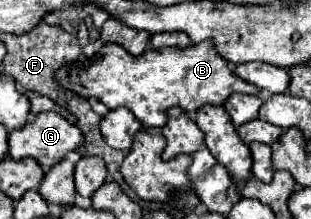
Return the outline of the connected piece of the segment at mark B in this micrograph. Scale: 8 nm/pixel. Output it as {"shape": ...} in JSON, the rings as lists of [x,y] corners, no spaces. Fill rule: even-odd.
{"shape":[[[204,40],[188,48],[146,50],[142,56],[130,56],[118,44],[104,44],[104,48],[94,56],[94,60],[90,60],[86,68],[76,66],[70,72],[68,68],[62,68],[58,70],[56,80],[84,98],[90,96],[98,98],[110,110],[128,108],[146,128],[150,126],[162,128],[168,120],[166,110],[172,106],[180,106],[186,112],[196,112],[206,104],[222,106],[226,98],[234,92],[258,96],[258,88],[268,90],[270,94],[284,94],[290,84],[290,74],[286,68],[262,62],[240,64],[232,70],[228,60],[216,52],[214,42]],[[234,72],[240,78],[236,78]]]}

